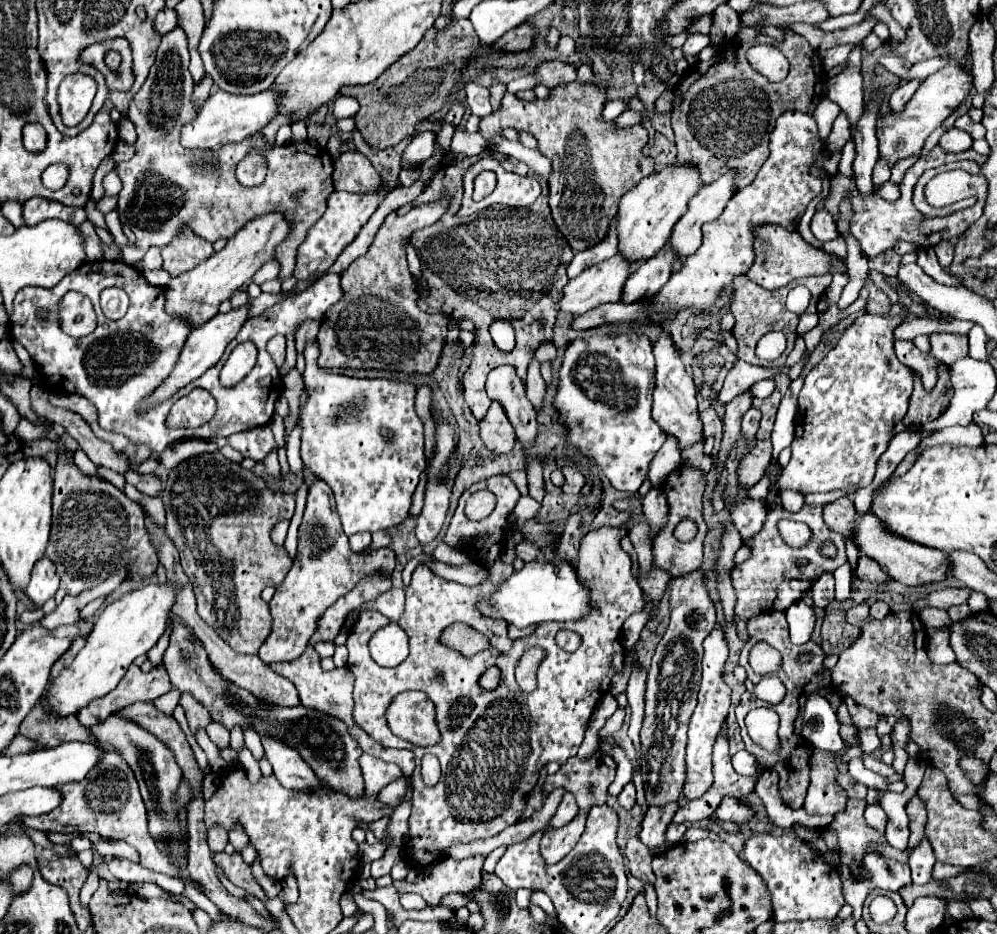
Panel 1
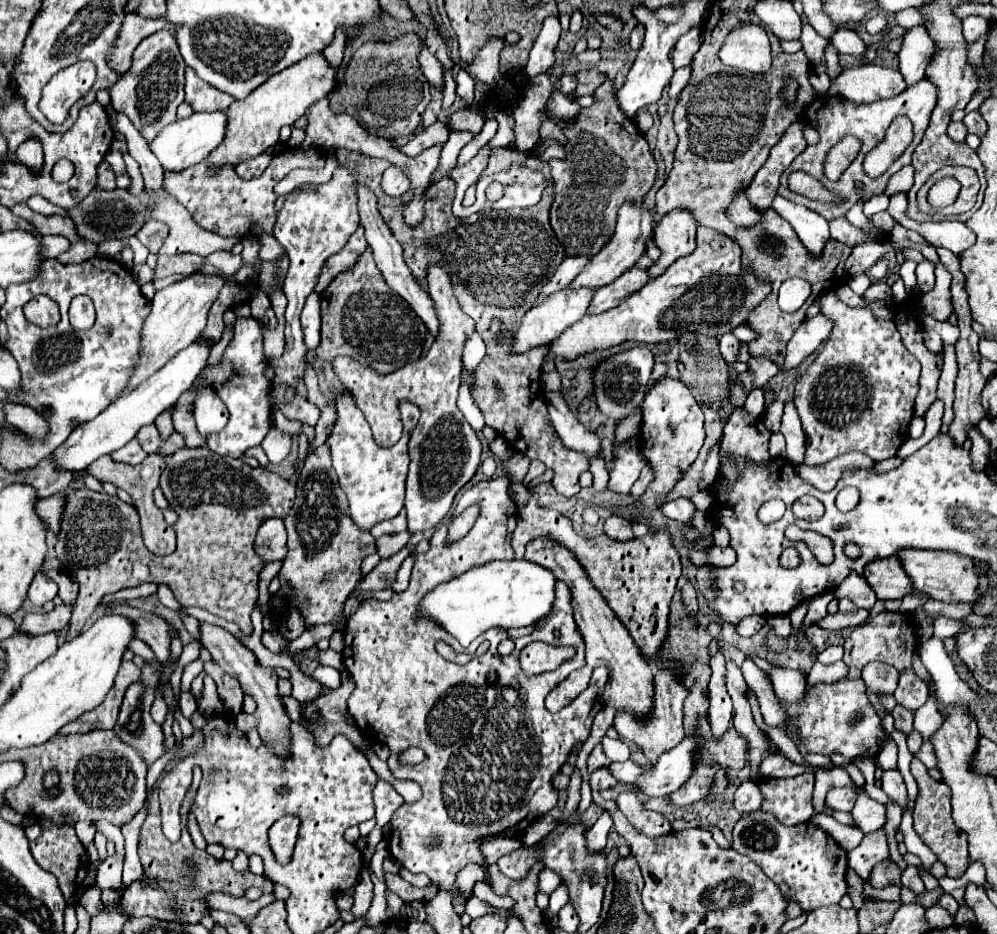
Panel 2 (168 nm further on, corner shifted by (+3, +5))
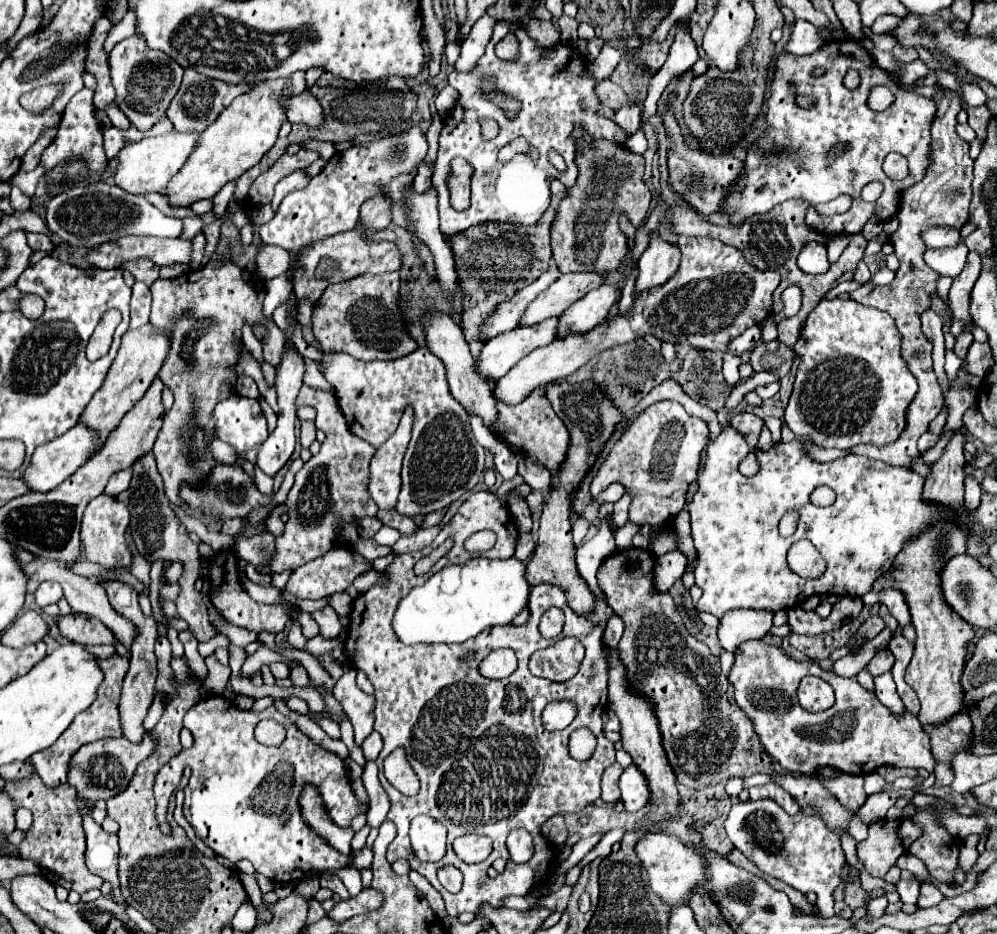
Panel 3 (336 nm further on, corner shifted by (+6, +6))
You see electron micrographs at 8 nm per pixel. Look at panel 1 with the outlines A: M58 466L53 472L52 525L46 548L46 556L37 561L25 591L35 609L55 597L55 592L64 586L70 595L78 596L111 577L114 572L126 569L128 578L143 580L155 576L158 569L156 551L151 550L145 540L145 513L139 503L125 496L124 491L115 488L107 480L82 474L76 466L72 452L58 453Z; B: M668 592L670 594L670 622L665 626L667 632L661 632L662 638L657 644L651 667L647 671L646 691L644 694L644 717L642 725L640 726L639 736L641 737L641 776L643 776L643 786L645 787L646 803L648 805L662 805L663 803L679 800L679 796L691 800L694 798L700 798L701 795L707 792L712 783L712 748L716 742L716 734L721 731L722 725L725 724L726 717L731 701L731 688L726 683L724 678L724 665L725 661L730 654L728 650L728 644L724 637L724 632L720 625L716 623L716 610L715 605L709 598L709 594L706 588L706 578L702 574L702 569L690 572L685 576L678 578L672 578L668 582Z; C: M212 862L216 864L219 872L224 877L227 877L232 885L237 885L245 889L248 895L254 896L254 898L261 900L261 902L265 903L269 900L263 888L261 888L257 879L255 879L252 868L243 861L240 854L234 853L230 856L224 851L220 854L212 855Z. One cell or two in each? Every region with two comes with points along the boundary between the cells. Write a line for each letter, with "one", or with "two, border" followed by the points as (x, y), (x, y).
A: two, border (46, 555), (55, 566), (61, 585)
B: two, border (717, 624), (702, 641), (701, 678), (695, 707), (688, 721), (680, 795)
C: one

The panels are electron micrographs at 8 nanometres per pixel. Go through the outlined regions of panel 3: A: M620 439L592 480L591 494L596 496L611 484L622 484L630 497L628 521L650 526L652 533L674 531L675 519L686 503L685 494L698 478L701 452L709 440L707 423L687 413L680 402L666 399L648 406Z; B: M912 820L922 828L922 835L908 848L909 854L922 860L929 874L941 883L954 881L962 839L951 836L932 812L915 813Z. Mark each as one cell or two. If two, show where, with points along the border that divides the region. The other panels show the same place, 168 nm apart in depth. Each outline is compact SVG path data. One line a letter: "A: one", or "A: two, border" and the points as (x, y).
A: one
B: one

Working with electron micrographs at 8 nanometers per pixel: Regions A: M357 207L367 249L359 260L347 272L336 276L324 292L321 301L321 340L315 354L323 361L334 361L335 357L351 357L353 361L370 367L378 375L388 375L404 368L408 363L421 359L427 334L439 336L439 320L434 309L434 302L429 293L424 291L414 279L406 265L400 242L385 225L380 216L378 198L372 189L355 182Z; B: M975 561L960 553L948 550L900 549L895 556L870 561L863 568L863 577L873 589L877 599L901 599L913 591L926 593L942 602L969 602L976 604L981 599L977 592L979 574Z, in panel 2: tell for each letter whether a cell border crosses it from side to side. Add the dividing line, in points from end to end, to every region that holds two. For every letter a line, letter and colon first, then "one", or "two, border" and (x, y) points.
A: two, border (367, 246), (370, 248), (375, 265), (385, 282), (415, 312), (425, 324), (428, 332)
B: two, border (894, 556), (904, 569), (914, 590)

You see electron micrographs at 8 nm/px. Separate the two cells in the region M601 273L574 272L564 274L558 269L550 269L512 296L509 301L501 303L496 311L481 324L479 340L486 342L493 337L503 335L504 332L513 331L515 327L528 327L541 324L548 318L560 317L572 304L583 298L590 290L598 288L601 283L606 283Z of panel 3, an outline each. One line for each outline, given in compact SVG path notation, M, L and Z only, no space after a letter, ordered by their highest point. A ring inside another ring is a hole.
M547 269L537 280L522 288L509 301L501 303L496 311L484 320L484 324L481 324L479 340L485 343L493 337L503 335L504 332L513 331L529 304L559 276L561 276L561 271L558 269Z
M561 273L557 280L540 292L539 296L529 304L521 315L517 327L534 326L543 323L548 318L560 317L590 290L606 282L601 273Z

